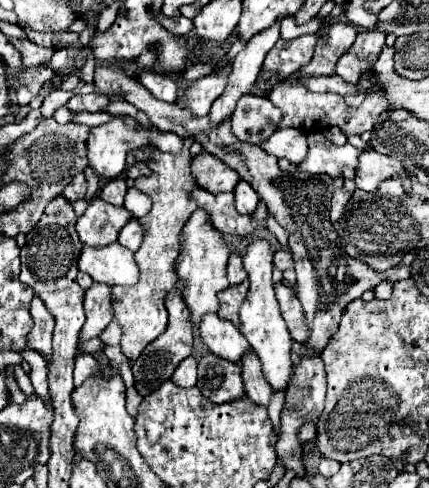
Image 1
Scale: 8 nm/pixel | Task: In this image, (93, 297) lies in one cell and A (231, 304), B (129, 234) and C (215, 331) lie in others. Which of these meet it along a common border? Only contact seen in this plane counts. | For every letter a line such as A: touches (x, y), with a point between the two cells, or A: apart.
A: apart
B: apart
C: apart

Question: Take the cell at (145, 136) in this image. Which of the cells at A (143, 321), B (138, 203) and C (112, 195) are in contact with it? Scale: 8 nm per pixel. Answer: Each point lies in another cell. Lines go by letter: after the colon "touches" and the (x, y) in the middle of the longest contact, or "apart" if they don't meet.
A: touches (172, 152)
B: apart
C: touches (112, 179)

